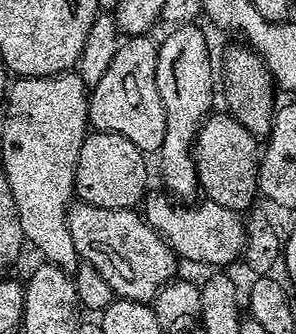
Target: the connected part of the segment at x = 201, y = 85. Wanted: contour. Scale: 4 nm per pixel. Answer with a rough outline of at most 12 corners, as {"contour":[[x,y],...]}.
{"contour":[[198,24],[158,42],[162,188],[200,192],[195,136],[217,77]]}

